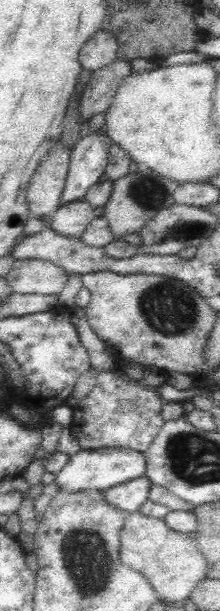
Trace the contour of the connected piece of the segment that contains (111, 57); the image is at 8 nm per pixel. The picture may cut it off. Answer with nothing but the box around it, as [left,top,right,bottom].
[79,31,118,72]

